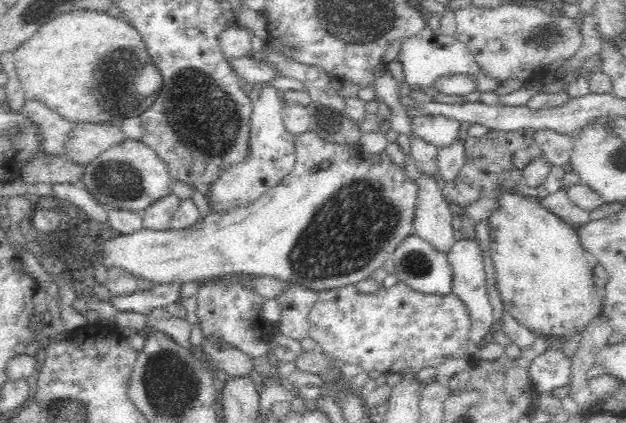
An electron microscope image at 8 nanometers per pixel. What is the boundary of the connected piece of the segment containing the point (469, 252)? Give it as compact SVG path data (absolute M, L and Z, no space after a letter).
M465 238L460 239L451 246L450 252L447 253L447 260L453 273L450 286L451 292L464 303L470 317L469 340L479 344L494 323L492 307L490 301L488 301L486 291L486 272L484 270L481 246L478 241Z

